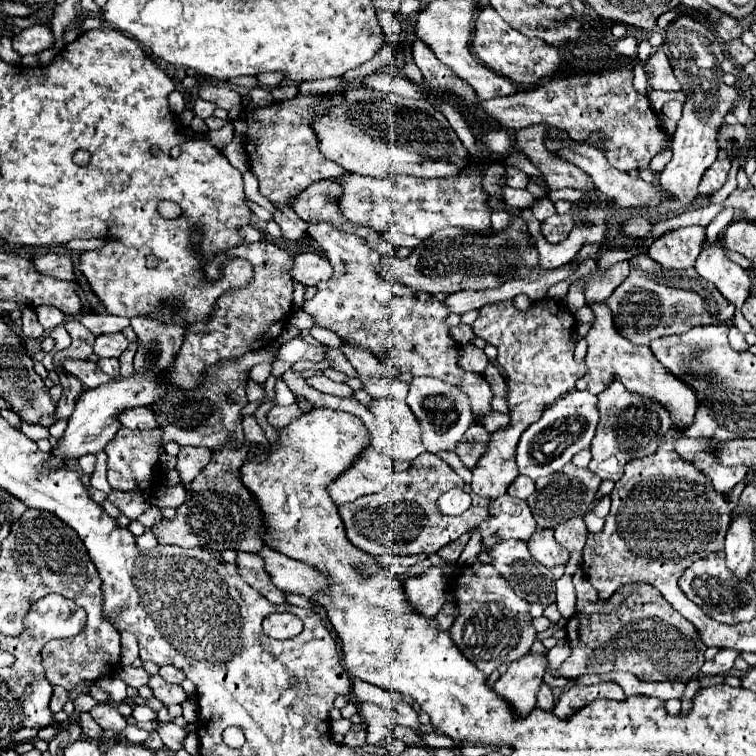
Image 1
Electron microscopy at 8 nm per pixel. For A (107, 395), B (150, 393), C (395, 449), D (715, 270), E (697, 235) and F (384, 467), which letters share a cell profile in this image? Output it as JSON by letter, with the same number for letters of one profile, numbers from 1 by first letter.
{"A":1,"B":1,"C":2,"D":3,"E":4,"F":5}

